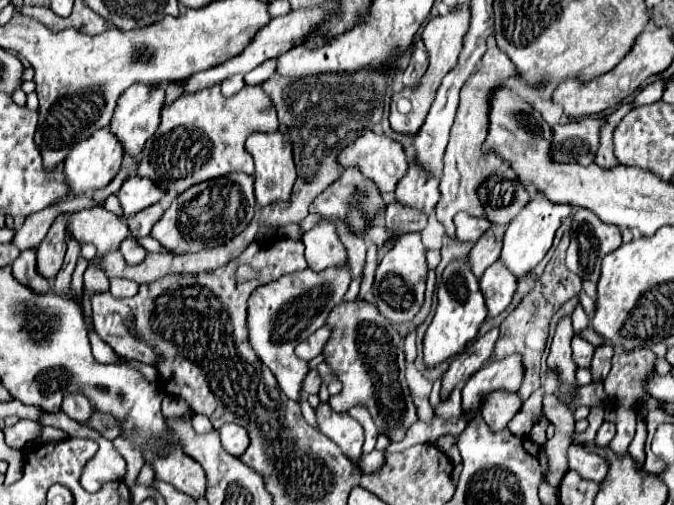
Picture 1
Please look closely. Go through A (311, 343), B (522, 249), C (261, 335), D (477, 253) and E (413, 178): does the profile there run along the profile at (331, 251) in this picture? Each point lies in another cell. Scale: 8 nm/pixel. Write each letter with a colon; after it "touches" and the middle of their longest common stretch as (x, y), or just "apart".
A: apart
B: apart
C: touches (326, 268)
D: apart
E: apart

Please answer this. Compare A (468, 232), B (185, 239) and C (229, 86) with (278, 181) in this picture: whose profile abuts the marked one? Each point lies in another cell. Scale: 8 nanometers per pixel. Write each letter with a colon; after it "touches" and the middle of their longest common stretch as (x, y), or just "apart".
A: apart
B: touches (254, 191)
C: apart

